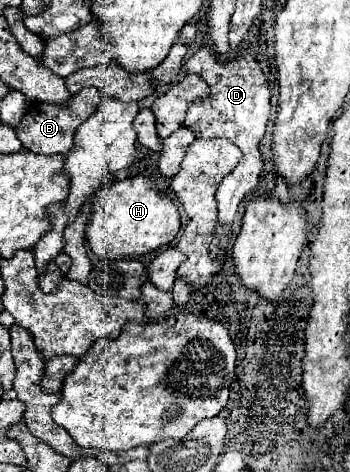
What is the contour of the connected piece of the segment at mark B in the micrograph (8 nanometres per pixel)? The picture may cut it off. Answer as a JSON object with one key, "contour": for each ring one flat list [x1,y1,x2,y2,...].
{"contour":[[85,88,79,94,73,96,73,100,69,102,69,108,57,108,55,104,37,104,33,102,29,106,29,112,25,114,25,118,21,120,21,124,17,126,17,136,23,142,23,146,35,154,69,154,75,146,75,130,85,122,85,118,89,118,97,106,101,104,103,96,97,88]]}

